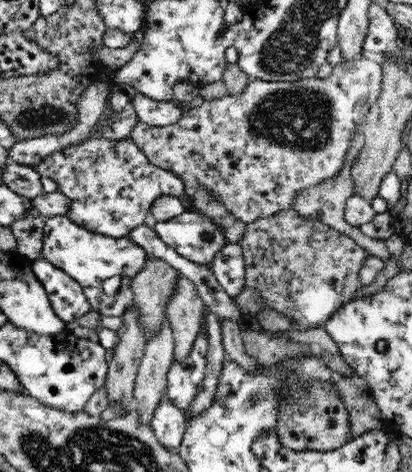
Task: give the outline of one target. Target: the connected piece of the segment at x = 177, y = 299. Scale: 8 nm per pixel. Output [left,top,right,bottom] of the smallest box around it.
[166,272,205,362]

